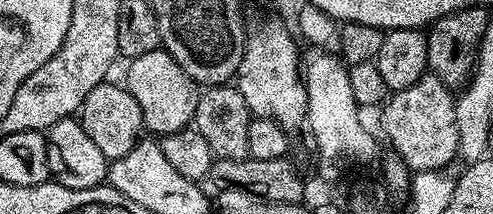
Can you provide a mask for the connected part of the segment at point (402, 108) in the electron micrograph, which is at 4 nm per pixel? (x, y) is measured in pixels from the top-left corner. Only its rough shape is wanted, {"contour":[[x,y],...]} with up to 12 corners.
{"contour":[[432,74],[392,93],[390,149],[414,173],[459,156],[451,90]]}

